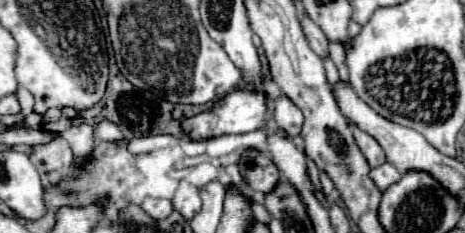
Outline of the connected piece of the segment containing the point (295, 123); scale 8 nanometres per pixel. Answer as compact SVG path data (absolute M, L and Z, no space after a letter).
M284 94L274 98L274 120L278 128L282 128L288 136L300 134L304 124L304 116L300 108L296 108L296 104L292 104L292 100L288 100L288 96Z

